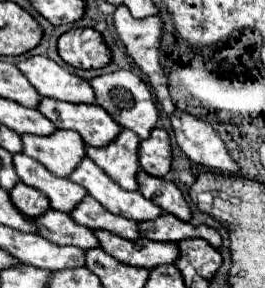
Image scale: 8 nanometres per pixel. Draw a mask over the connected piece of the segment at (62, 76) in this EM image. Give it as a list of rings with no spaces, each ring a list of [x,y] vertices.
[[[29,57],[21,61],[19,71],[39,91],[41,97],[61,99],[69,103],[93,103],[95,93],[89,81],[63,69],[49,57]]]

